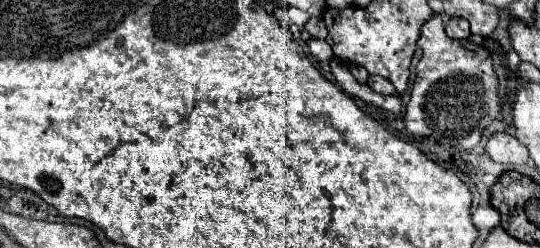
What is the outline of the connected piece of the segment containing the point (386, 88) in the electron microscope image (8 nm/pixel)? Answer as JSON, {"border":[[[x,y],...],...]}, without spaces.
{"border":[[[369,75],[367,85],[369,85],[373,91],[383,93],[383,95],[393,95],[393,93],[395,93],[395,87],[393,87],[385,77],[379,77],[379,75]]]}

